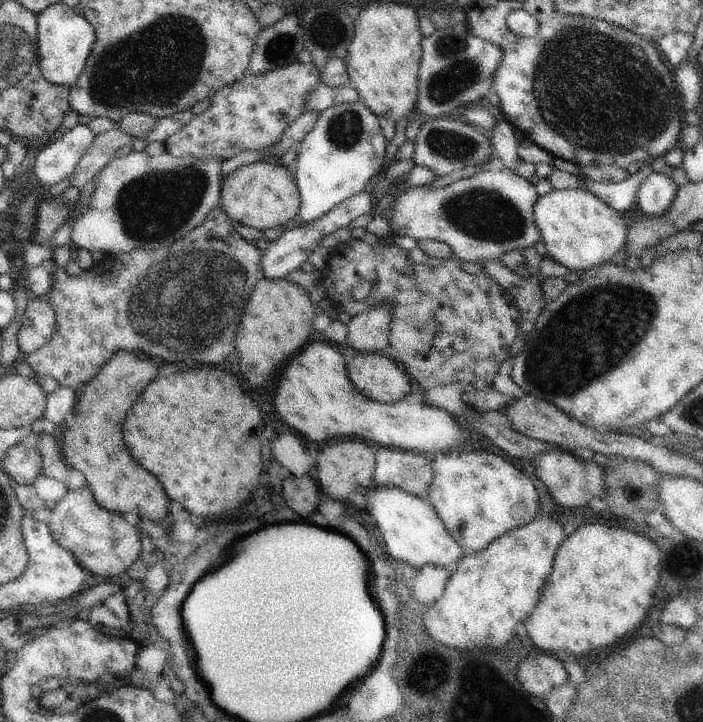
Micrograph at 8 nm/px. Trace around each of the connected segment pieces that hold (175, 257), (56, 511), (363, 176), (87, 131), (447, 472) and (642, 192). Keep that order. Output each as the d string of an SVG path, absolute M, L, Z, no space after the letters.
M216 207L206 220L202 221L194 230L191 230L184 238L170 244L168 248L159 248L153 251L136 249L129 253L122 253L118 256L106 256L103 262L94 263L88 270L82 271L79 276L70 277L66 274L63 267L51 266L53 283L48 295L45 297L48 304L55 312L56 324L54 334L50 340L37 351L30 355L23 356L20 360L24 360L32 366L35 374L44 376L52 376L63 387L71 389L81 389L83 385L92 380L97 375L98 369L113 355L116 351L133 352L135 355L148 355L149 357L158 357L164 363L183 363L188 367L218 366L220 362L226 360L226 356L234 350L234 342L236 342L239 324L242 322L243 312L245 311L247 302L253 292L253 288L260 279L259 269L265 252L257 248L254 243L242 238L232 225L232 220L219 207Z
M89 486L73 491L67 490L66 494L51 508L47 525L53 539L63 549L70 551L77 558L79 564L87 570L88 574L97 576L101 581L119 577L140 558L142 552L143 544L140 528L130 525L120 513L98 506Z
M358 100L353 103L340 103L324 109L320 113L314 128L298 146L299 153L293 166L301 203L296 219L290 225L312 223L313 220L330 212L332 208L346 200L346 198L362 191L366 184L370 182L370 178L375 176L383 166L388 141L382 135L377 116L370 110L368 105L362 100Z
M78 124L76 127L65 132L61 138L53 139L40 147L40 151L35 158L33 172L36 178L43 186L54 186L66 176L71 176L76 165L81 158L88 152L92 146L93 140L96 138L94 130L89 125Z
M496 451L435 452L430 454L435 477L426 498L446 532L462 544L463 552L478 552L496 536L538 516L537 484Z
M652 171L638 187L636 202L646 214L662 217L674 202L677 184L664 173Z

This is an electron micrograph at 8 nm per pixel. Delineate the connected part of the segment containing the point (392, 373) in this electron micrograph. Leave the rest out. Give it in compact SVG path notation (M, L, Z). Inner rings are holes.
M359 353L345 363L352 384L370 400L391 405L410 397L412 378L384 353Z

